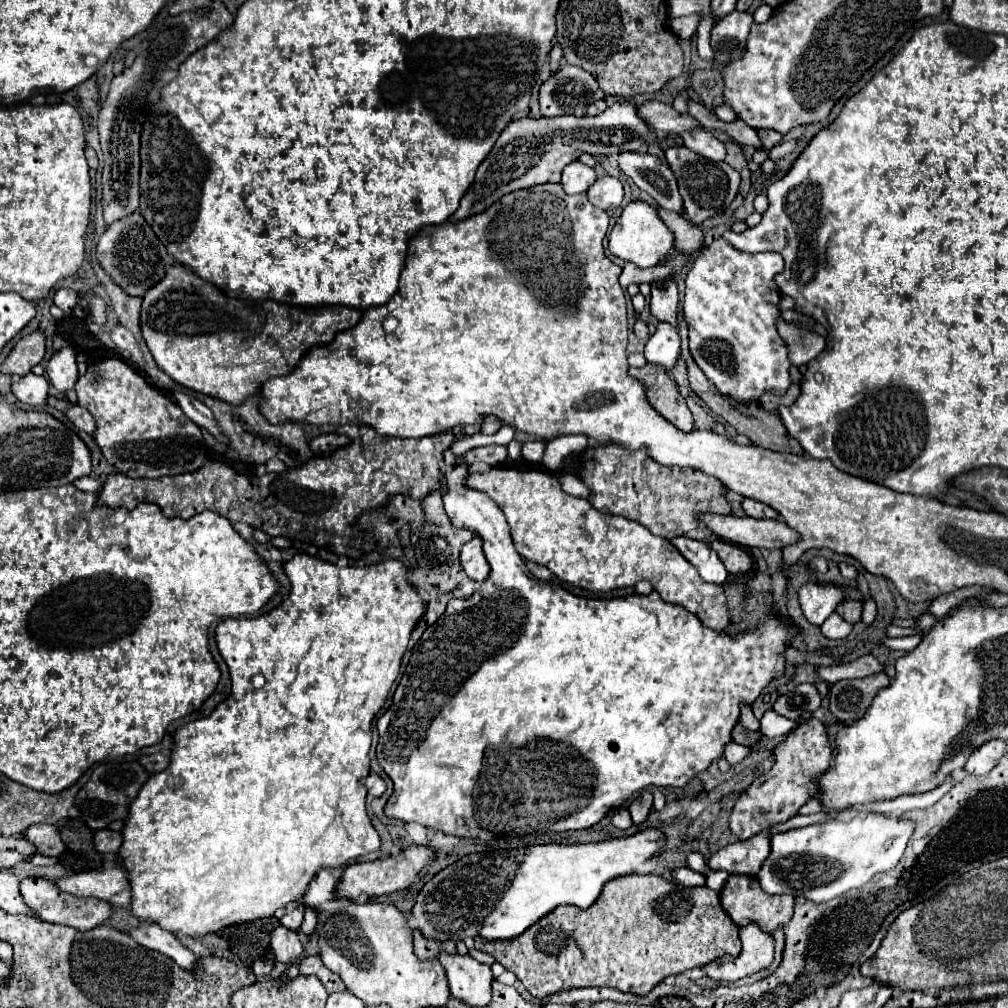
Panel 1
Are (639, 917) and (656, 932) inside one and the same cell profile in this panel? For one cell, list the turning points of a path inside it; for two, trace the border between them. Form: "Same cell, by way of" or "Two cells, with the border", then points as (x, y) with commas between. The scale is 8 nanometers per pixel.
Same cell, by way of (647, 926)

